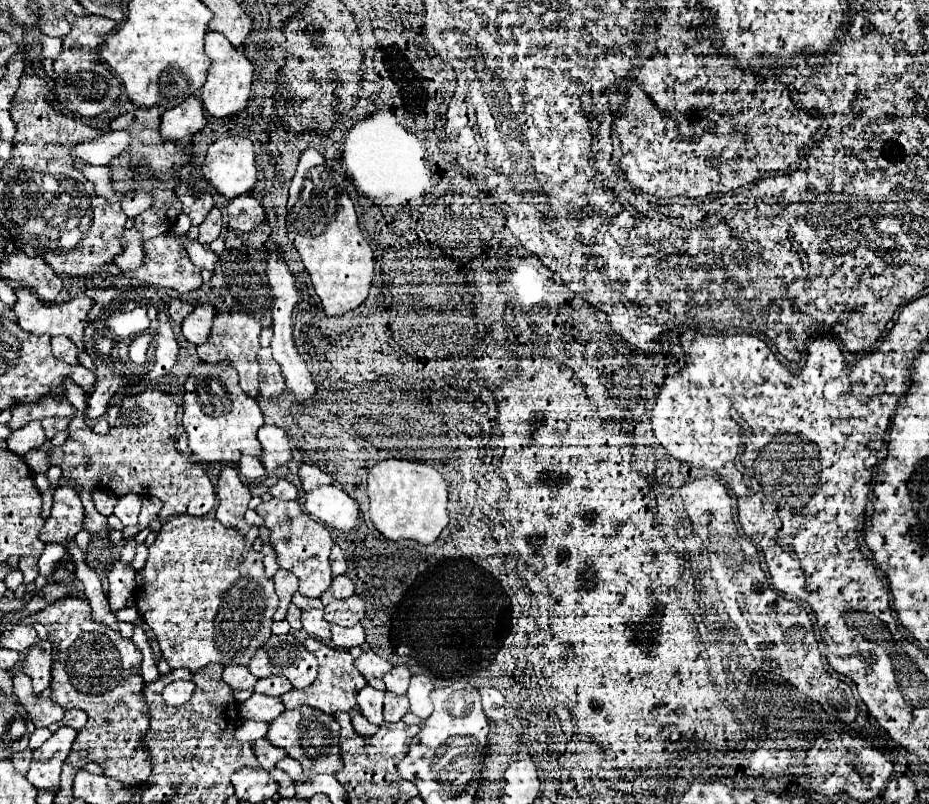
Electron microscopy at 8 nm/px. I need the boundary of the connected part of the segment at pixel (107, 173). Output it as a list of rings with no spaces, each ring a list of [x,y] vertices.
[[[75,163],[75,169],[79,169],[87,177],[87,181],[93,183],[93,187],[95,187],[99,197],[103,197],[105,193],[113,191],[113,189],[109,189],[111,187],[111,167],[107,167],[107,165],[99,167],[99,165],[89,165],[89,163]]]

